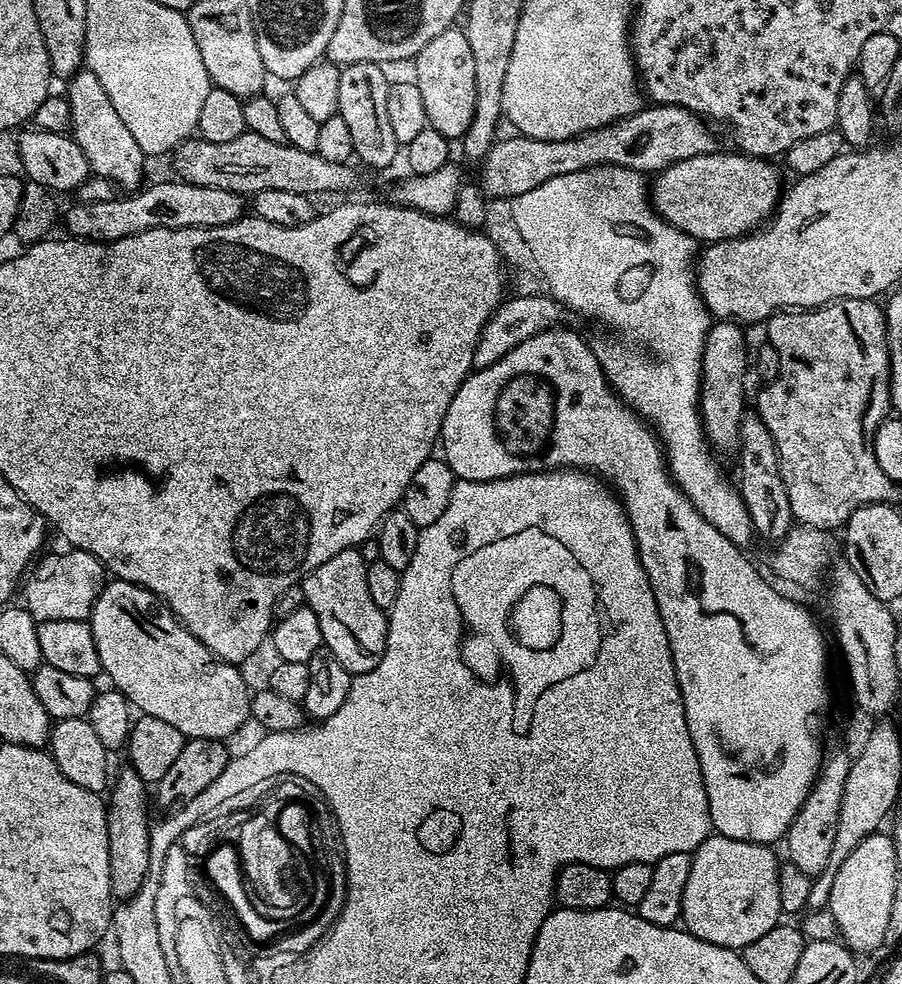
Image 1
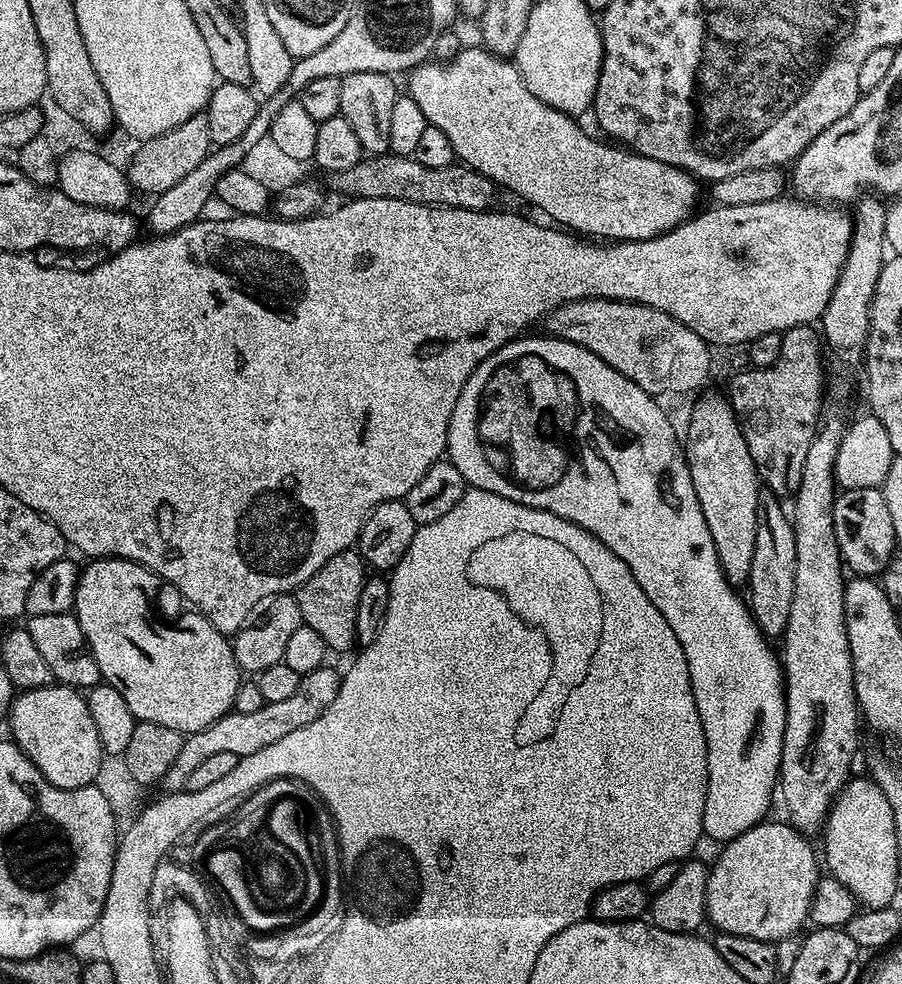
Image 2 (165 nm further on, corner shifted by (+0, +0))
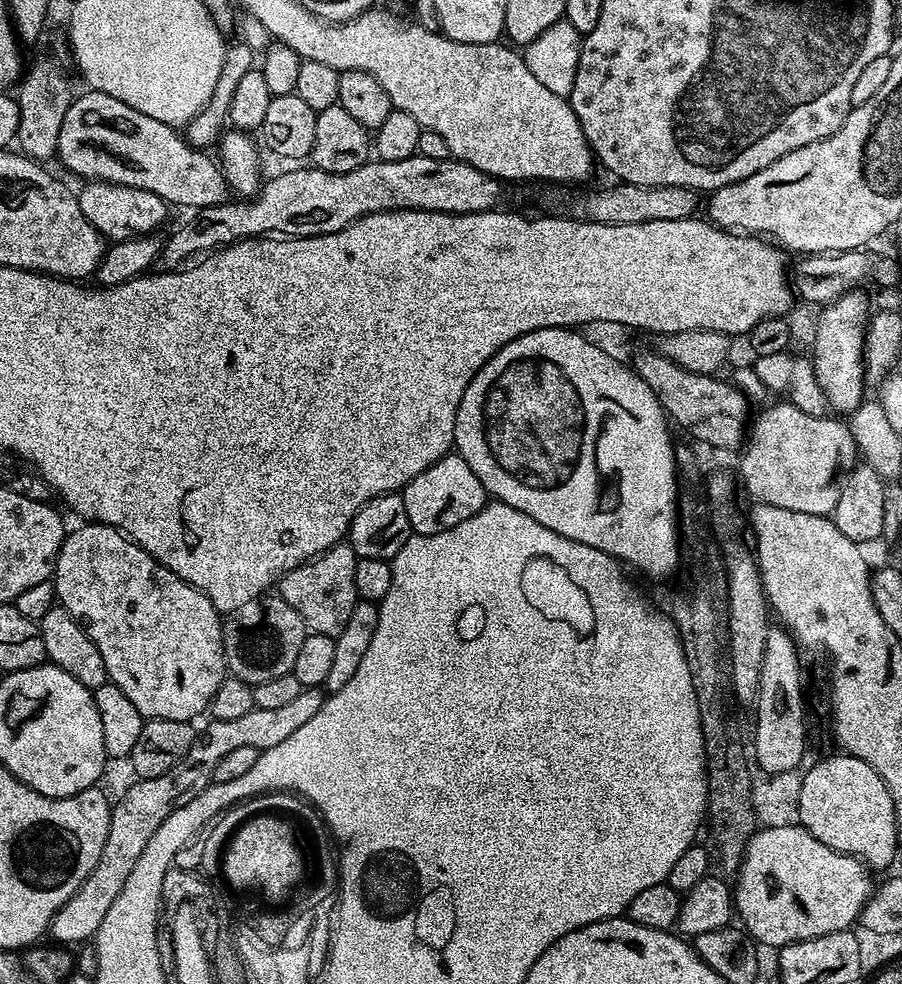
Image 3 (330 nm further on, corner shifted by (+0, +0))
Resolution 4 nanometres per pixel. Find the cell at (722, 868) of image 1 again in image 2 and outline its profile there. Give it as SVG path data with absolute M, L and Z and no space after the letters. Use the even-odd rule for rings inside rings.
M761 822L755 824L750 830L746 830L740 836L734 837L723 845L724 848L720 852L720 857L716 861L711 861L708 870L708 882L706 884L706 910L708 911L706 920L709 925L713 924L716 927L717 933L729 932L730 934L738 934L739 936L749 936L750 938L758 938L759 940L767 940L775 942L786 938L787 936L795 937L796 932L803 924L809 923L808 912L812 908L812 899L816 893L816 883L819 882L822 875L821 865L818 863L818 852L812 849L812 844L805 833L799 832L793 828L791 823L783 822L784 824L768 824L769 822Z

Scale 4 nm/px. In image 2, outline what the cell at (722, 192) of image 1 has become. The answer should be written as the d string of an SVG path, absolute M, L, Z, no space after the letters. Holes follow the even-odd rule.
M483 46L477 48L461 47L455 57L447 62L425 62L417 64L411 69L410 75L407 77L408 88L407 95L414 98L414 102L418 102L422 114L426 114L428 123L438 126L438 130L442 130L442 134L446 134L446 138L450 138L450 146L454 146L457 161L461 164L467 164L476 172L481 172L484 176L491 178L492 183L501 189L509 188L516 196L521 196L528 204L533 204L536 208L541 208L549 221L555 222L560 226L567 226L573 233L579 234L584 238L603 238L608 242L619 242L622 240L649 240L655 236L666 234L672 228L676 228L679 224L684 223L697 211L696 199L700 196L701 185L695 176L691 176L688 172L683 172L681 168L670 166L666 162L658 162L654 158L646 158L639 156L637 152L631 151L623 146L617 146L612 142L605 142L603 139L595 140L592 136L587 136L578 125L575 124L573 117L567 112L559 112L550 106L543 104L540 99L530 91L526 86L526 82L520 76L520 70L516 67L511 59L495 56L493 52L489 52Z

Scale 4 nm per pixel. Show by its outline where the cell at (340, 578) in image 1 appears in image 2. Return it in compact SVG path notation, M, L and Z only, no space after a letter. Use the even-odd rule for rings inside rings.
M349 550L334 554L334 558L318 570L318 574L295 589L294 595L302 610L304 624L318 630L331 651L333 648L336 652L344 652L356 644L356 599L358 594L362 594L365 579L366 565L360 559L359 551Z

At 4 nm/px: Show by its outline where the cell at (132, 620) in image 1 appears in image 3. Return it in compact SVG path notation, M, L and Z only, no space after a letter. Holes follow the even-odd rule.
M95 522L81 523L81 528L76 528L67 533L60 547L60 553L56 559L56 567L54 569L54 583L56 585L56 599L59 607L62 607L70 613L76 621L84 627L84 633L88 635L94 642L94 646L98 646L98 654L102 654L102 662L106 662L106 670L108 671L108 679L111 683L118 686L118 690L122 690L122 694L126 694L126 698L130 698L130 702L134 702L134 706L138 706L138 710L149 720L187 720L189 722L195 721L195 716L199 712L207 713L209 711L214 694L218 690L218 686L222 686L222 682L226 678L226 665L224 662L224 630L222 627L221 613L217 612L215 606L210 602L210 598L206 598L206 594L202 594L194 586L190 586L182 578L178 578L178 574L174 574L166 566L162 566L157 560L152 557L146 550L142 550L142 546L138 546L133 540L128 539L119 528L112 528L108 524L98 524Z

